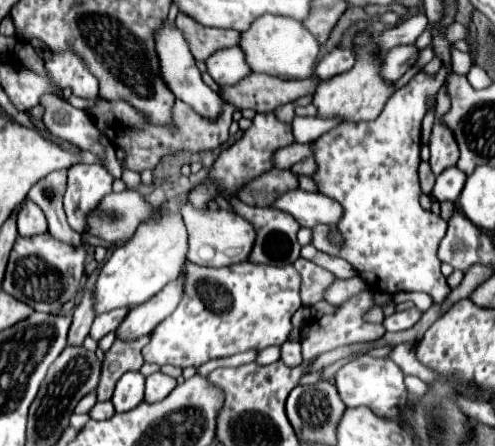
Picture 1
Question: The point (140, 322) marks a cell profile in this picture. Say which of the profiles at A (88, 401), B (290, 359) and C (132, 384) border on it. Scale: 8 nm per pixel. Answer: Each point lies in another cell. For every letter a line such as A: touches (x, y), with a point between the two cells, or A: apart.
A: apart
B: apart
C: apart

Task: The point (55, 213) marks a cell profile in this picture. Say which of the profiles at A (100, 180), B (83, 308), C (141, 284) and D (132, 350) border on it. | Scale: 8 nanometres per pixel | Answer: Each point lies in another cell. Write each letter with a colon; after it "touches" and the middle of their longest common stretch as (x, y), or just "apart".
A: touches (63, 206)
B: apart
C: apart
D: apart

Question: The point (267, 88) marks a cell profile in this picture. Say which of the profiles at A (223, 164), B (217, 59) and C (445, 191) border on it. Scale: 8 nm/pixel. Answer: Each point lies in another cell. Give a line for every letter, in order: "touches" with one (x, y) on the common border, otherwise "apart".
A: touches (264, 112)
B: touches (236, 83)
C: apart

